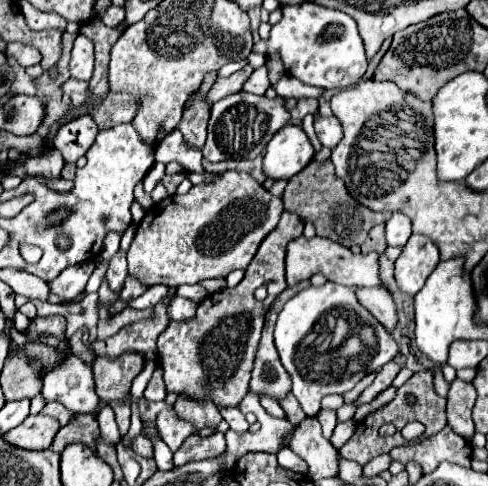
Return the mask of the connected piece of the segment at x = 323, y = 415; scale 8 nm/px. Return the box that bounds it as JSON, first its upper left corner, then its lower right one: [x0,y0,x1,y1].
[317,410,337,438]

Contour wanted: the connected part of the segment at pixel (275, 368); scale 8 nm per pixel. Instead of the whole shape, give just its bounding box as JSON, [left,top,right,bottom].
[251,280,311,400]

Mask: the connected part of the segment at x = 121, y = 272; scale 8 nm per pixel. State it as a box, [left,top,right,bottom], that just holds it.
[107,250,127,292]

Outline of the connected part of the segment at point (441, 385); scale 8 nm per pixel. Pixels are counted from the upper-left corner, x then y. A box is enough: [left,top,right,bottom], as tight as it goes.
[432,367,450,396]

